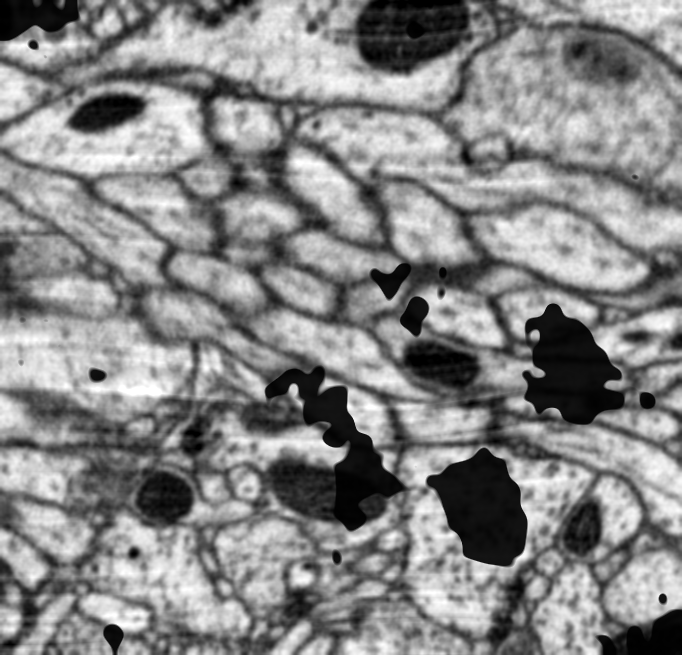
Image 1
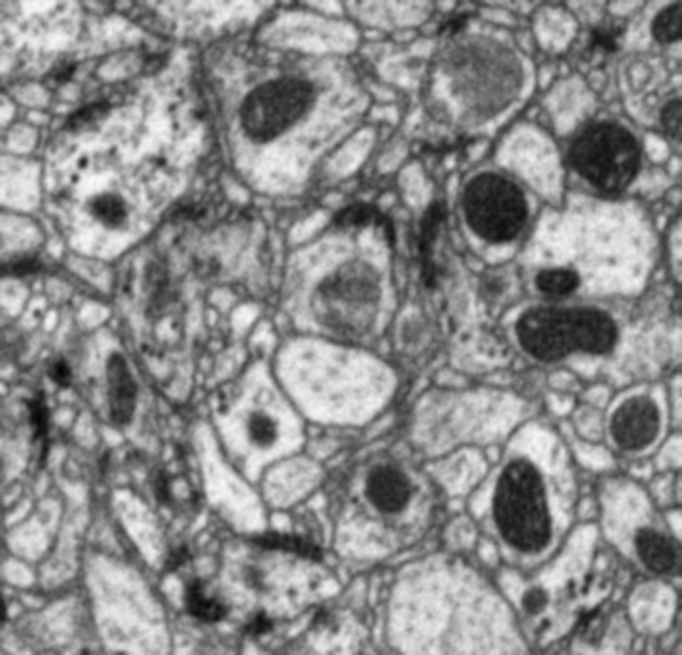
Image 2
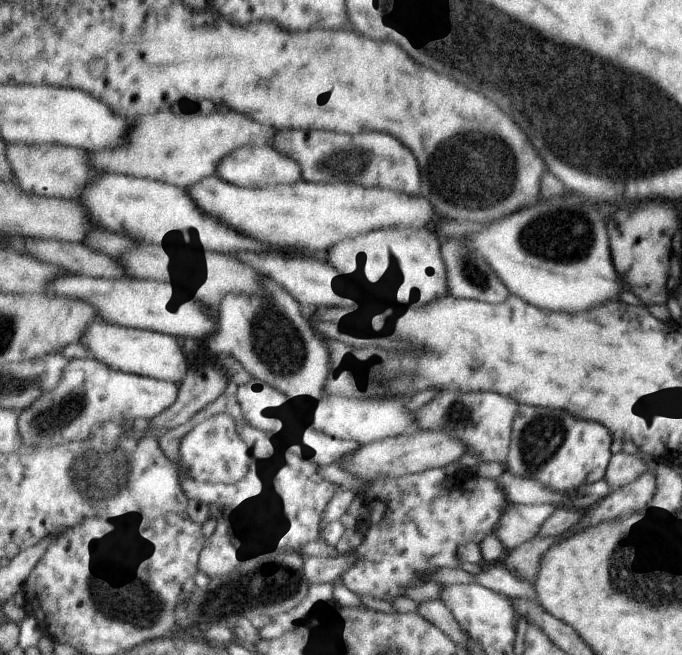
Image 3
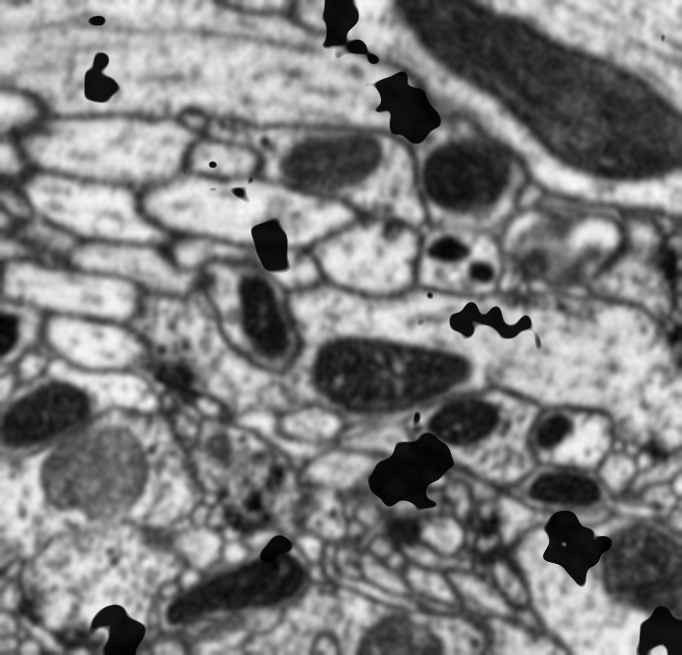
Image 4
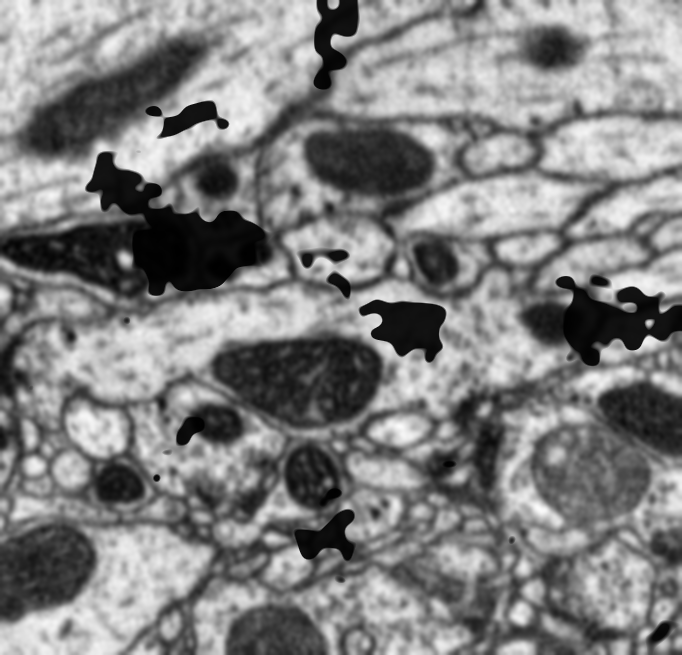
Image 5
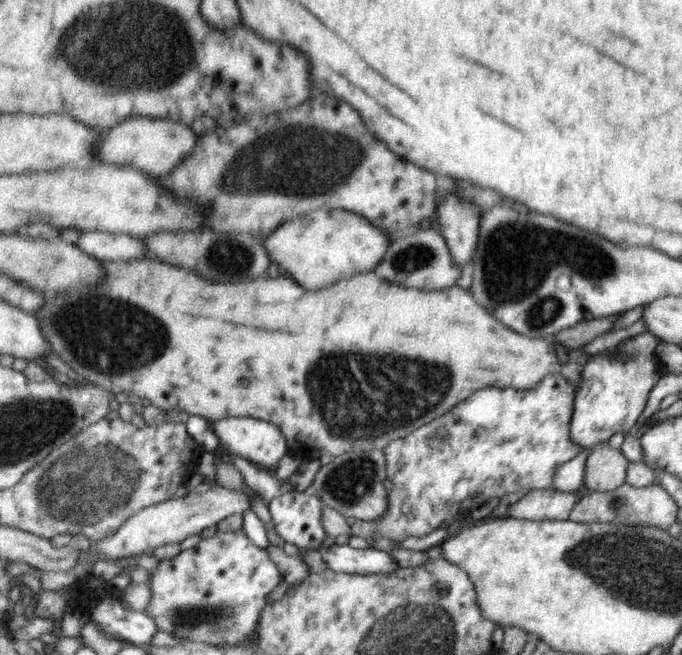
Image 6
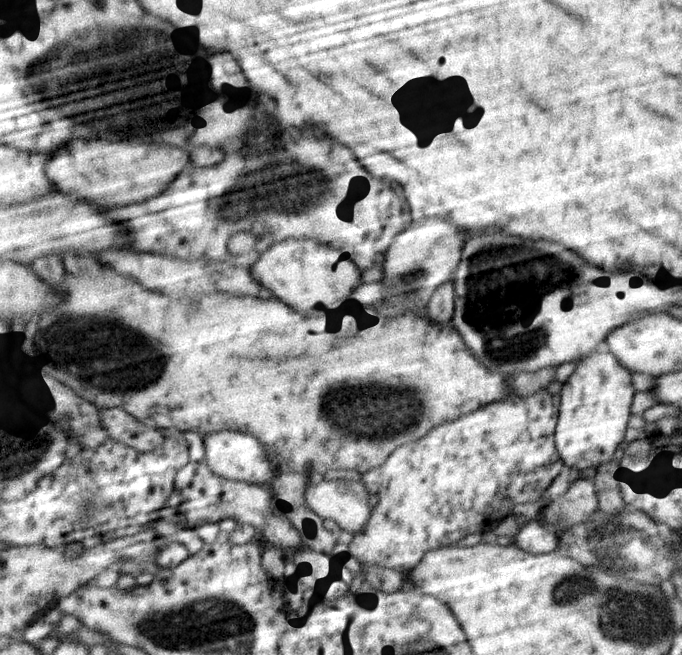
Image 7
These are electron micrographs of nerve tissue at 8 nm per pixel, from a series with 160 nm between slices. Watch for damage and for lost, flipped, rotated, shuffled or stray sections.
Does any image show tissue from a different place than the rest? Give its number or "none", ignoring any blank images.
2

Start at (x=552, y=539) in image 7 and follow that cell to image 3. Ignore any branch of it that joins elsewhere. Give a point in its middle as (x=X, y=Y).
(x=521, y=523)

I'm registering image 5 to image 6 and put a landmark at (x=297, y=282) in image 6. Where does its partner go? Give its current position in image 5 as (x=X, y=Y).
(x=383, y=278)

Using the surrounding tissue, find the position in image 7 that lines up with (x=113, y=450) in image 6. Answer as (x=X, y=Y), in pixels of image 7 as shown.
(x=112, y=465)

